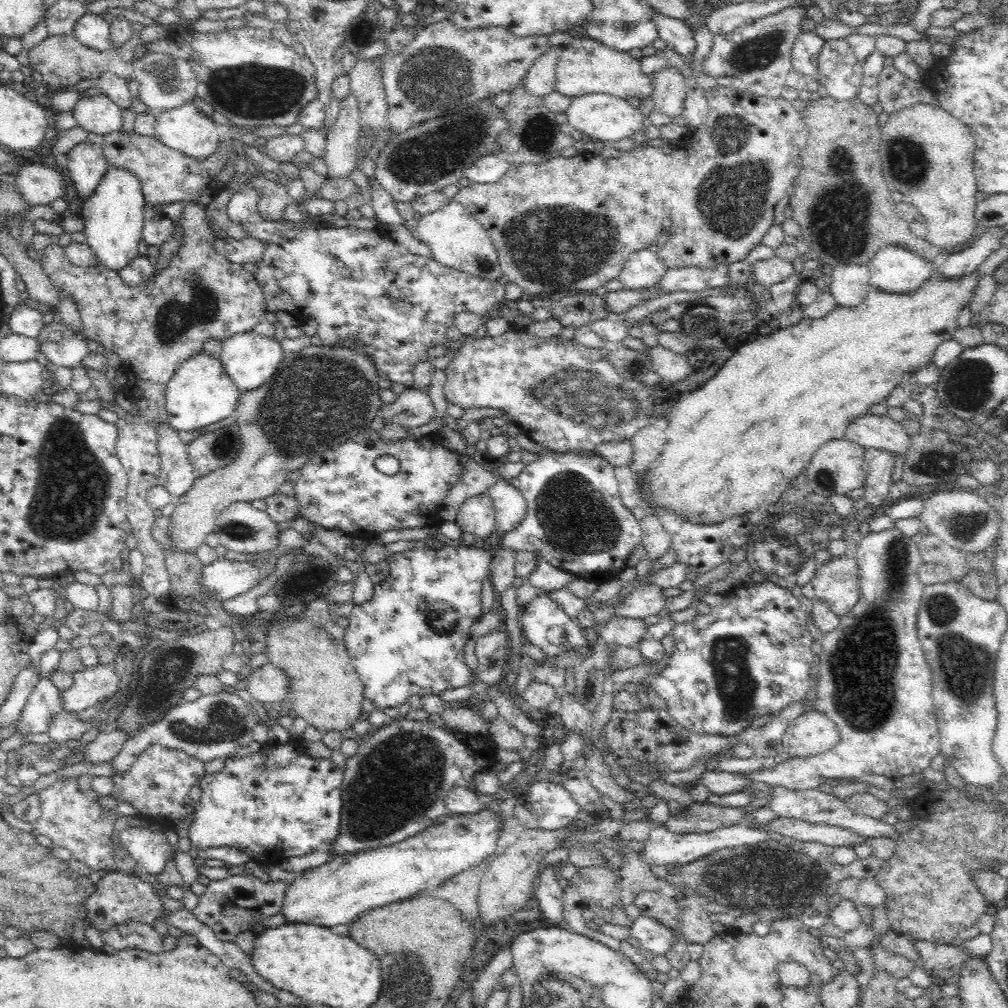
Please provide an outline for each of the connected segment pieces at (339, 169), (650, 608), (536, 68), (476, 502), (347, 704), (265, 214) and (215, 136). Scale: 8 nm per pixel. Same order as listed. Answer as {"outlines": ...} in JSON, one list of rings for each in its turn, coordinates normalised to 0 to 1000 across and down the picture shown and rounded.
{"outlines":[[[[349,92],[337,100],[335,117],[322,137],[322,179],[339,176],[345,178],[354,168],[353,152],[358,136],[355,126],[355,104]]],[[[641,579],[629,584],[613,601],[611,612],[639,614],[652,610],[659,603],[662,592],[659,583],[652,579]]],[[[544,46],[540,54],[536,54],[528,65],[522,69],[519,77],[521,88],[530,95],[542,95],[551,88],[551,71],[555,63],[558,48]]],[[[484,487],[462,494],[453,508],[452,520],[473,534],[482,534],[490,524],[491,504]]],[[[292,611],[292,615],[276,615],[276,619],[262,623],[267,657],[281,665],[287,673],[284,693],[295,710],[299,710],[319,729],[328,724],[338,726],[350,722],[360,706],[361,680],[348,658],[342,638],[329,633],[318,616],[298,611]]],[[[250,175],[246,183],[256,189],[256,200],[254,200],[256,212],[262,218],[280,217],[286,202],[290,201],[285,186],[263,175]]],[[[191,101],[163,109],[154,116],[154,134],[165,146],[174,147],[177,151],[200,159],[208,155],[217,143],[219,129],[208,116],[205,116]]]]}

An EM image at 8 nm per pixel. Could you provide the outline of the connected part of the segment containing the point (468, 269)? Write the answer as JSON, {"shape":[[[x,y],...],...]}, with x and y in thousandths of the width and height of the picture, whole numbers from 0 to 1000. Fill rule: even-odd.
{"shape":[[[447,198],[442,204],[420,213],[412,220],[411,226],[416,238],[427,244],[430,257],[437,262],[484,278],[492,278],[497,274],[492,247],[484,231],[459,202]]]}

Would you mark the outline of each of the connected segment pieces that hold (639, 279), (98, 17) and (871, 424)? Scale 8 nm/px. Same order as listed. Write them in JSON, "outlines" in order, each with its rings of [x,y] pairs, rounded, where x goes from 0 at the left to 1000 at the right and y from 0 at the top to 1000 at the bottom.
{"outlines":[[[[637,247],[623,255],[613,276],[619,287],[635,288],[650,284],[663,267],[657,251]]],[[[85,13],[72,30],[72,35],[85,46],[99,50],[101,53],[111,54],[110,26],[101,14]]],[[[861,410],[847,416],[840,423],[838,435],[858,445],[881,447],[888,451],[897,451],[905,440],[897,424],[881,414],[881,411],[877,413]]]]}

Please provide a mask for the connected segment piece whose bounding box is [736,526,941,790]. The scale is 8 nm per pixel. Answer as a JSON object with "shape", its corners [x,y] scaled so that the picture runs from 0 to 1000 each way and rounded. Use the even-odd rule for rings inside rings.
{"shape":[[[886,522],[862,528],[846,551],[852,562],[852,596],[841,609],[833,612],[827,625],[819,627],[812,635],[816,646],[813,649],[813,675],[808,699],[831,721],[833,736],[810,750],[786,751],[772,757],[769,762],[732,766],[730,769],[762,780],[775,778],[788,784],[810,783],[821,772],[850,773],[863,768],[876,768],[886,774],[897,772],[915,766],[923,760],[923,754],[933,748],[933,731],[924,689],[925,669],[909,630],[910,608],[917,585],[917,579],[911,574],[911,565],[917,559],[911,541]]]}

